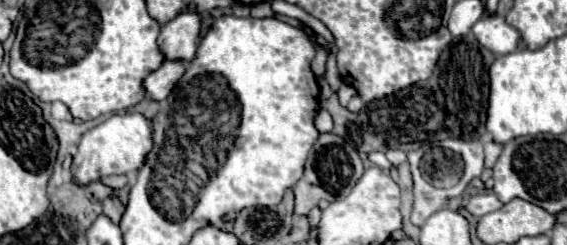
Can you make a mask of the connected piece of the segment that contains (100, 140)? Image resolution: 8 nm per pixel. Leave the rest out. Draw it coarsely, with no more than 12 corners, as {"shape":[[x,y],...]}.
{"shape":[[113,115],[73,155],[73,183],[137,171],[151,121]]}

